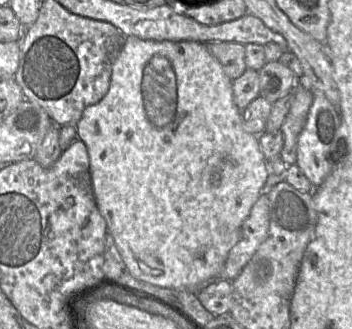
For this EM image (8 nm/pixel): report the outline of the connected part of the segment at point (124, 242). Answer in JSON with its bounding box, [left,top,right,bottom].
[76,36,270,292]

